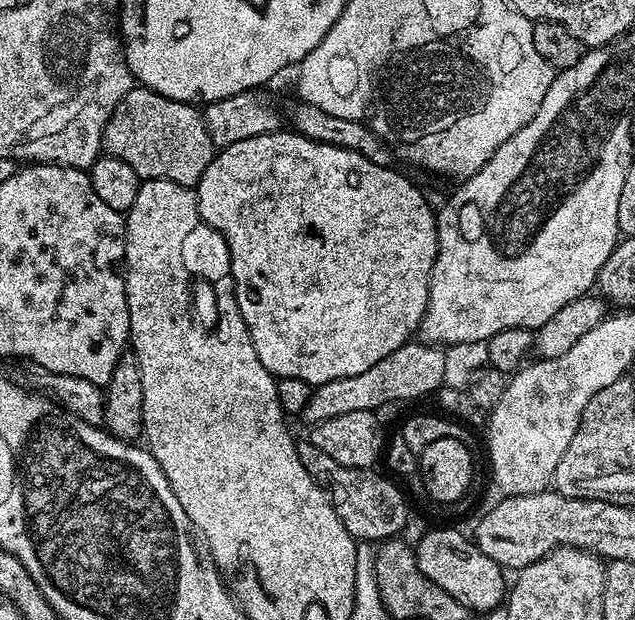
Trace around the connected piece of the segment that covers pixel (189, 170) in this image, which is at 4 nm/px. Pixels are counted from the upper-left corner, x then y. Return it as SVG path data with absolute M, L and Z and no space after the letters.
M142 85L132 86L131 91L125 93L125 97L117 105L117 109L113 109L103 130L102 150L115 159L125 161L125 165L130 165L140 180L168 179L189 188L198 185L205 169L209 169L217 154L217 148L209 137L209 129L198 106L170 99Z

